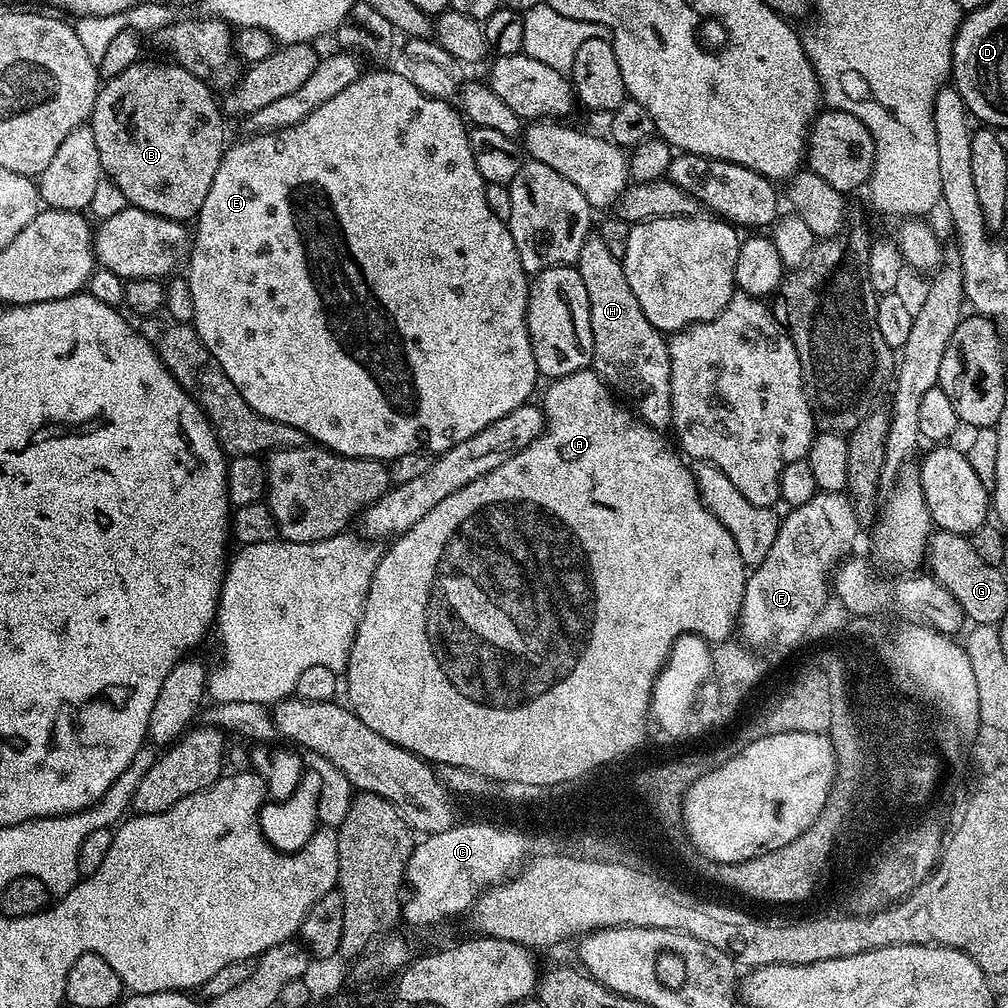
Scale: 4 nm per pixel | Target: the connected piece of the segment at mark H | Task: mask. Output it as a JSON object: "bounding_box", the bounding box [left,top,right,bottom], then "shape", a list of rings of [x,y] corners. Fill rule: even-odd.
{"bounding_box":[574,234,672,430],"shape":[[[590,234],[586,238],[586,242],[582,246],[582,254],[578,254],[574,266],[582,274],[582,282],[586,285],[586,298],[590,298],[590,330],[592,331],[591,367],[596,375],[612,389],[613,393],[621,401],[627,402],[630,405],[631,411],[639,416],[644,423],[657,430],[667,429],[672,423],[672,399],[670,398],[670,354],[668,353],[668,341],[665,333],[659,332],[650,322],[650,318],[646,318],[642,306],[638,306],[638,298],[634,298],[634,290],[630,290],[630,282],[626,282],[626,270],[622,261],[614,258],[614,254],[610,254],[610,249],[602,243],[602,238],[599,234]]]}

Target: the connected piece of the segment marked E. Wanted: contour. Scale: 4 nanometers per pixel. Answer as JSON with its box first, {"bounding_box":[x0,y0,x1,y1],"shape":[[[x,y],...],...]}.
{"bounding_box":[186,70,538,462],"shape":[[[393,70],[387,72],[365,71],[357,80],[350,82],[346,90],[334,94],[330,102],[322,102],[318,110],[311,112],[302,122],[289,128],[279,128],[277,132],[262,132],[249,135],[248,140],[240,140],[236,145],[225,147],[222,162],[218,162],[218,174],[214,174],[214,183],[210,185],[210,194],[206,194],[206,202],[202,202],[200,215],[194,221],[194,237],[190,255],[186,261],[186,279],[194,302],[194,314],[191,325],[196,329],[198,338],[218,358],[218,366],[226,370],[226,378],[238,386],[242,398],[258,414],[270,418],[274,422],[286,422],[286,426],[298,426],[308,435],[309,441],[323,446],[329,452],[337,452],[340,456],[361,456],[363,460],[383,460],[391,462],[402,454],[439,454],[458,446],[458,442],[466,442],[466,438],[474,438],[478,430],[486,430],[490,422],[498,422],[498,418],[506,418],[510,410],[529,403],[533,399],[532,391],[536,388],[538,373],[534,354],[528,337],[528,290],[530,273],[522,266],[522,258],[518,254],[518,246],[514,246],[514,238],[510,234],[507,223],[500,220],[490,210],[490,202],[486,202],[486,185],[482,174],[478,174],[478,166],[474,166],[474,154],[470,150],[470,131],[463,115],[455,107],[452,108],[447,99],[427,96],[413,83],[406,81]]]}

